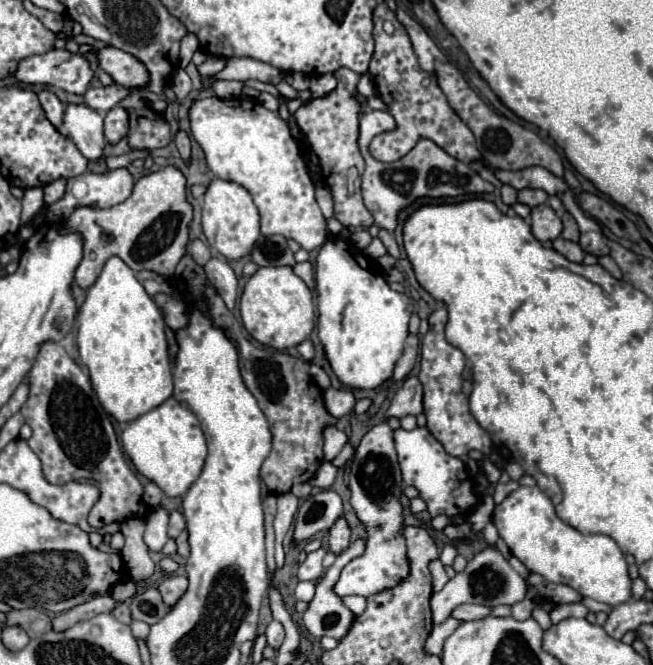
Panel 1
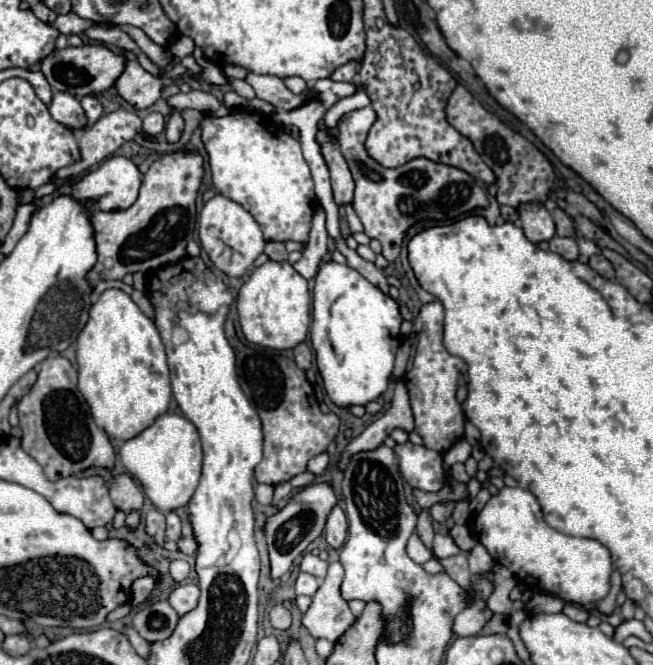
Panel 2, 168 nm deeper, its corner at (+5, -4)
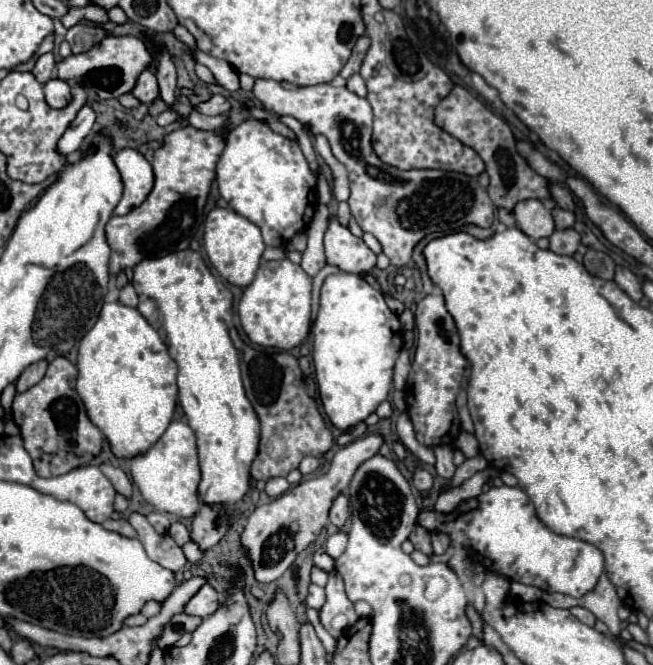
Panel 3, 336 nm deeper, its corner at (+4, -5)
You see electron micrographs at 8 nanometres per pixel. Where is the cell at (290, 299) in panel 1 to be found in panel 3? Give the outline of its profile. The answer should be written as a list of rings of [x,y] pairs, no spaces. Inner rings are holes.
[[[289,258],[267,262],[263,260],[255,280],[243,290],[239,302],[239,318],[245,334],[259,346],[291,350],[299,346],[311,328],[311,276]]]

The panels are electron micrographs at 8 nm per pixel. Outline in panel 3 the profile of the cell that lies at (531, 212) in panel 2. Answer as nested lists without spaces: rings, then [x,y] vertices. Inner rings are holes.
[[[521,200],[521,202],[517,202],[517,206],[513,208],[513,214],[515,214],[517,226],[531,240],[549,238],[551,232],[555,232],[553,216],[539,200]]]

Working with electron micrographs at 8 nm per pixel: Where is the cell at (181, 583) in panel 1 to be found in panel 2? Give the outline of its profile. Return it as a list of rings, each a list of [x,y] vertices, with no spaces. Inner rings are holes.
[[[188,583],[188,585],[178,585],[168,603],[178,611],[178,615],[186,615],[188,611],[192,611],[196,605],[198,605],[198,597],[200,597],[200,587],[194,585],[194,583]]]

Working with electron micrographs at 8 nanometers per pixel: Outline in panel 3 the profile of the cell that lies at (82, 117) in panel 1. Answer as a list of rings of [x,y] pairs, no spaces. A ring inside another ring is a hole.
[[[49,80],[45,86],[45,100],[51,108],[65,108],[71,102],[71,86],[63,80]]]

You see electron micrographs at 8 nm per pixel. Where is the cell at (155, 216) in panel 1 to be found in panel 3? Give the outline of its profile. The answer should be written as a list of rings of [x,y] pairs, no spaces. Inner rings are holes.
[[[183,126],[165,136],[165,142],[155,152],[151,164],[155,184],[147,200],[129,214],[111,216],[107,222],[107,244],[113,250],[109,272],[113,276],[125,268],[133,268],[139,260],[165,256],[165,248],[167,254],[189,248],[189,242],[197,232],[197,220],[203,216],[203,206],[207,202],[211,180],[215,178],[215,164],[223,152],[223,146],[225,140],[217,130],[203,132],[193,126]]]

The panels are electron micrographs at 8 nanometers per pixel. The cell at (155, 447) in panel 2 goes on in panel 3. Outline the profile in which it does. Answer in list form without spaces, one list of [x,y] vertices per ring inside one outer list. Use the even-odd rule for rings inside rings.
[[[173,420],[149,450],[131,458],[131,476],[145,502],[149,502],[157,512],[167,512],[179,518],[193,516],[199,508],[197,486],[201,480],[193,430],[185,422]]]

